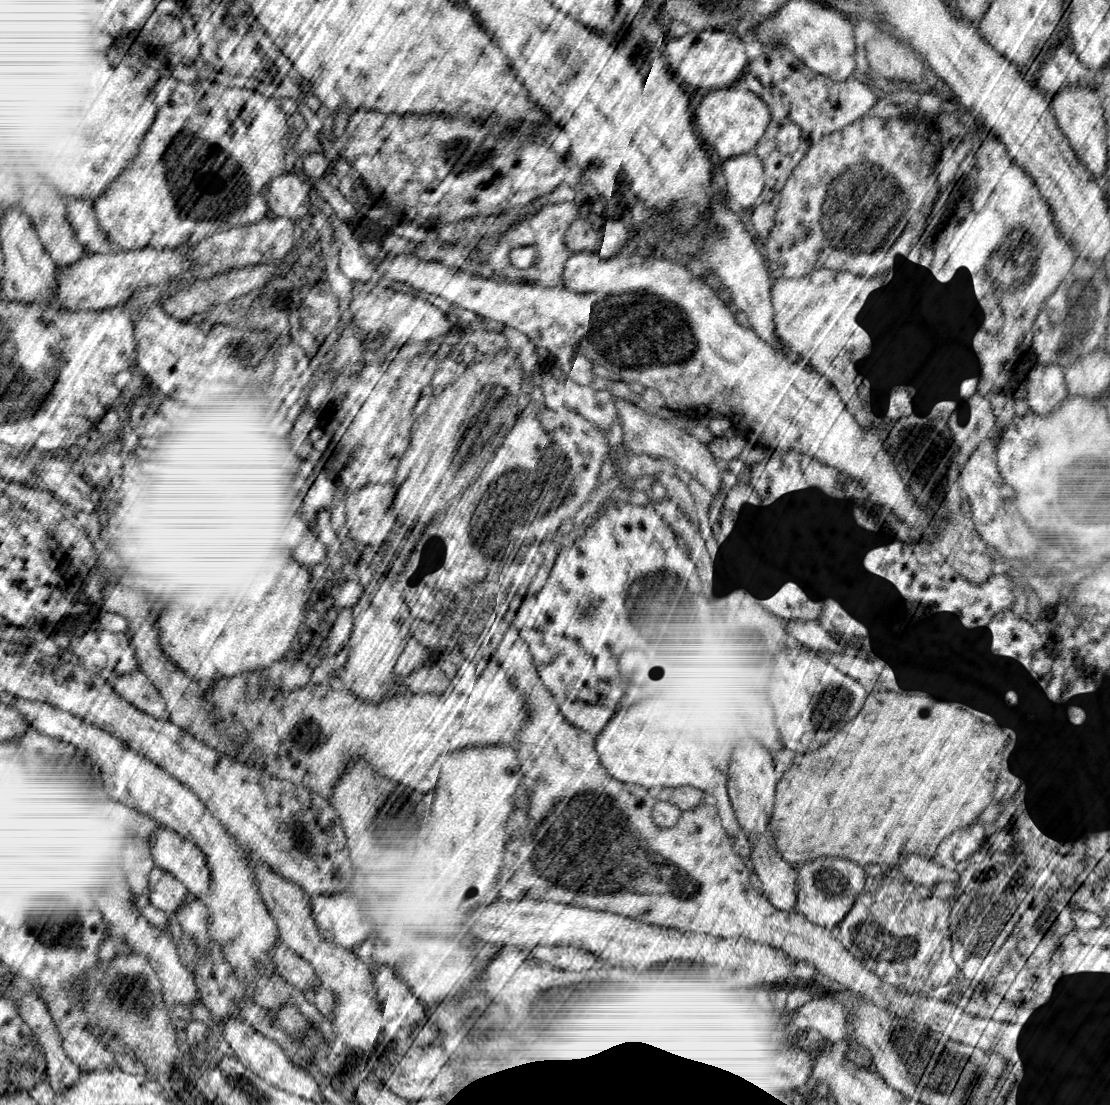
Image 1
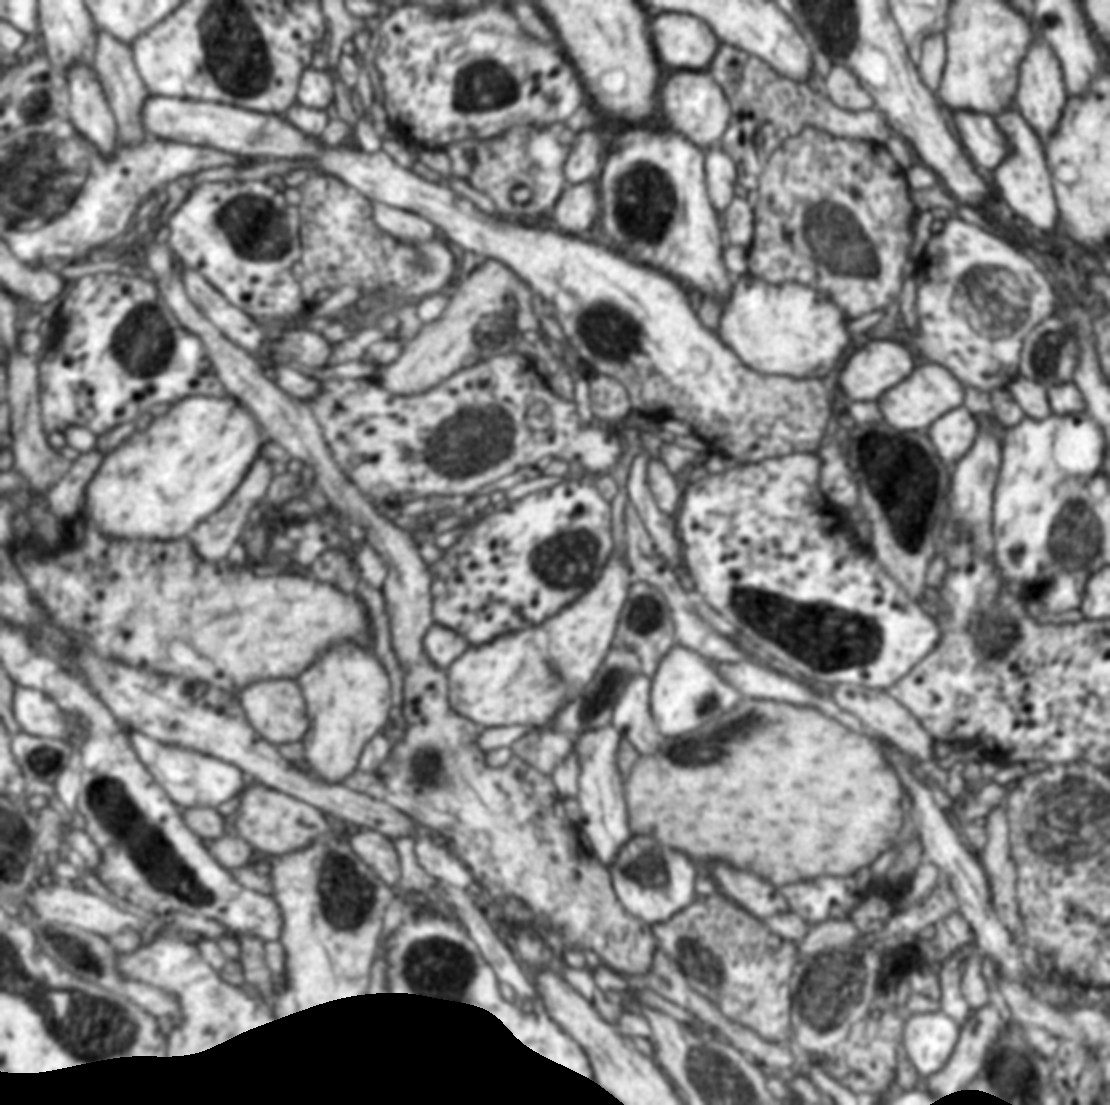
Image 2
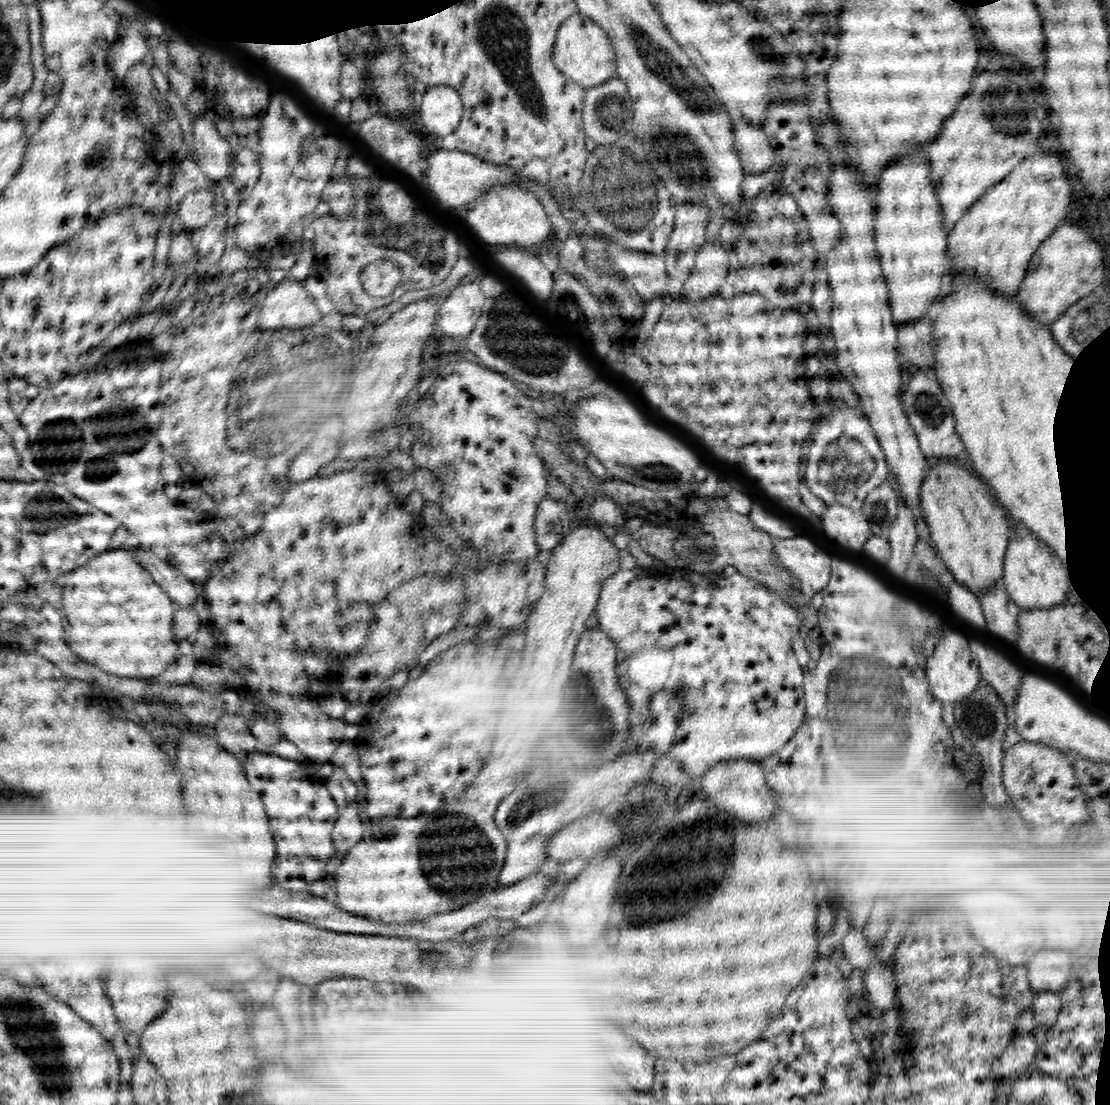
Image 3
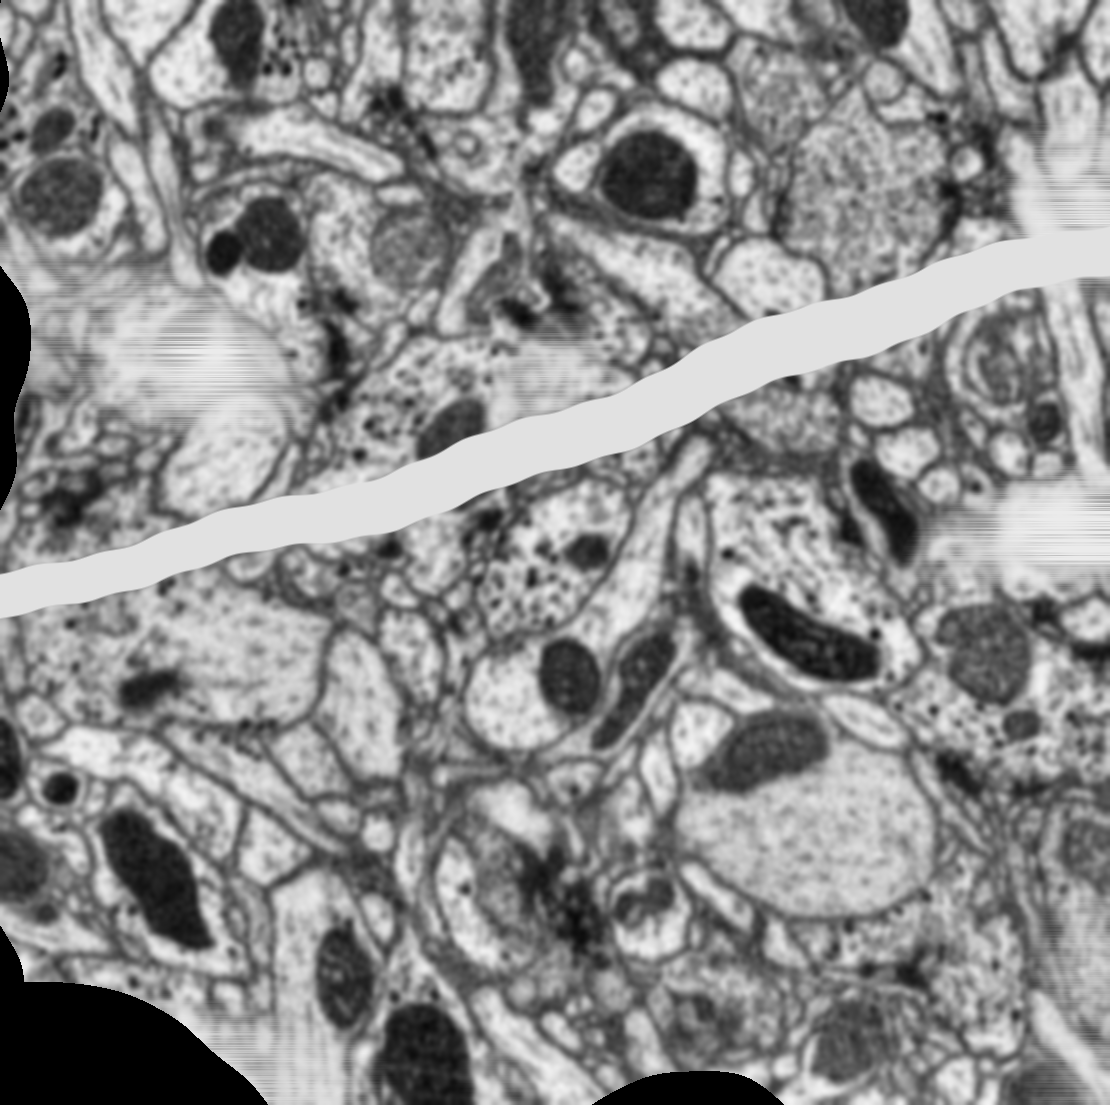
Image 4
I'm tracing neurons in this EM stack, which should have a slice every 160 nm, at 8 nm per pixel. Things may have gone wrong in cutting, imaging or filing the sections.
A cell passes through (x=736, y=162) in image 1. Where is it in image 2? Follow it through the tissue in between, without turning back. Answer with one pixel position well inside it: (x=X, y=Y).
(x=721, y=176)

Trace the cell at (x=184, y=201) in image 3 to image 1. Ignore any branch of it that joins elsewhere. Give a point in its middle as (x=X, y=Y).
(x=289, y=195)

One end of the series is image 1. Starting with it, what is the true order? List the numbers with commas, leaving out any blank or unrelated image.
1, 2, 4, 3

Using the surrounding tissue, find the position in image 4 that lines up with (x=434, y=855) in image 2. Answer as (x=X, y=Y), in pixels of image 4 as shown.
(x=444, y=910)

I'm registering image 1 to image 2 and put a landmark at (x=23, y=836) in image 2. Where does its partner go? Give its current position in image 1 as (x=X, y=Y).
(x=161, y=1001)

